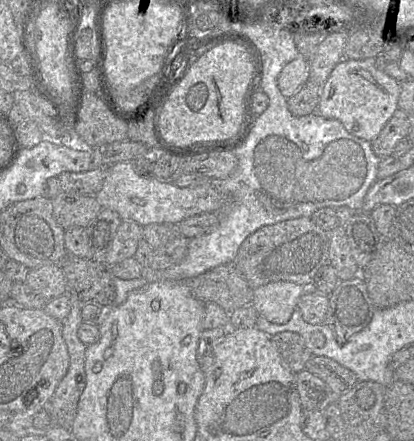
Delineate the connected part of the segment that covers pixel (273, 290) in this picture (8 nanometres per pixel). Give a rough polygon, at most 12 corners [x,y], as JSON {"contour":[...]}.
{"contour":[[287,281],[254,290],[252,305],[286,324],[308,288]]}

